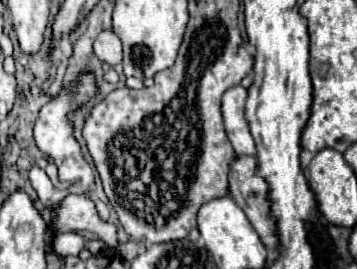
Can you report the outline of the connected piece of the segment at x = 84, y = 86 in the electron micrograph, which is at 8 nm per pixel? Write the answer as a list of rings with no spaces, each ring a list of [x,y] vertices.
[[[80,74],[78,76],[78,86],[74,88],[74,96],[68,96],[68,92],[62,92],[56,100],[52,100],[50,104],[46,104],[42,110],[40,110],[40,116],[36,120],[36,126],[34,126],[34,140],[36,140],[36,146],[48,154],[54,164],[58,166],[58,176],[60,176],[60,182],[66,184],[64,190],[58,190],[54,194],[54,198],[50,200],[52,206],[58,206],[58,202],[66,196],[66,194],[84,194],[84,192],[90,192],[92,190],[92,184],[94,184],[94,172],[92,168],[88,166],[88,162],[82,158],[80,154],[80,144],[74,140],[72,136],[72,126],[70,126],[70,120],[68,116],[84,102],[88,102],[94,94],[96,94],[96,86],[94,86],[94,76],[92,74]]]

